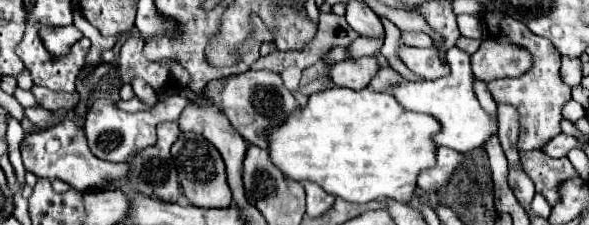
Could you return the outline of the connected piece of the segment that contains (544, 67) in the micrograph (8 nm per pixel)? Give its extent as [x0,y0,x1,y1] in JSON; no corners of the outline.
[487,16,571,148]

